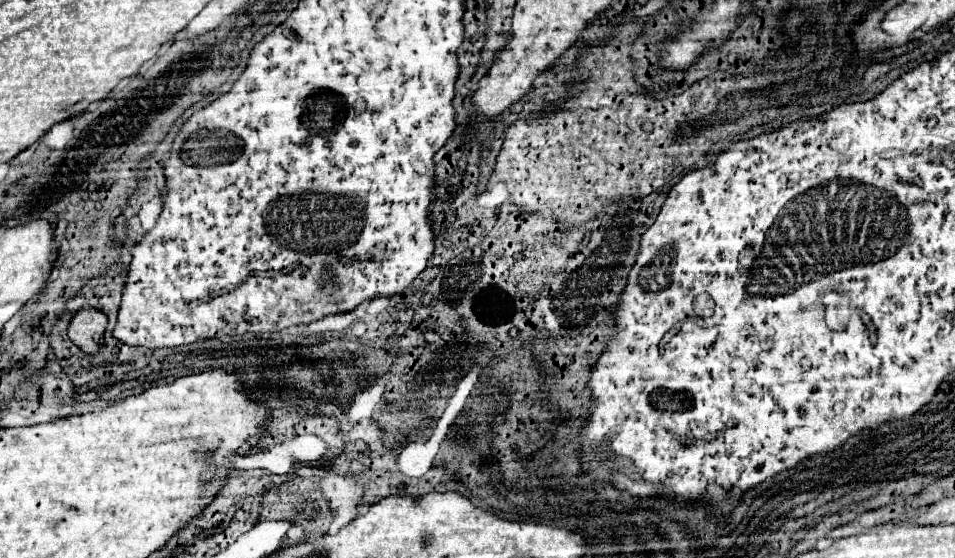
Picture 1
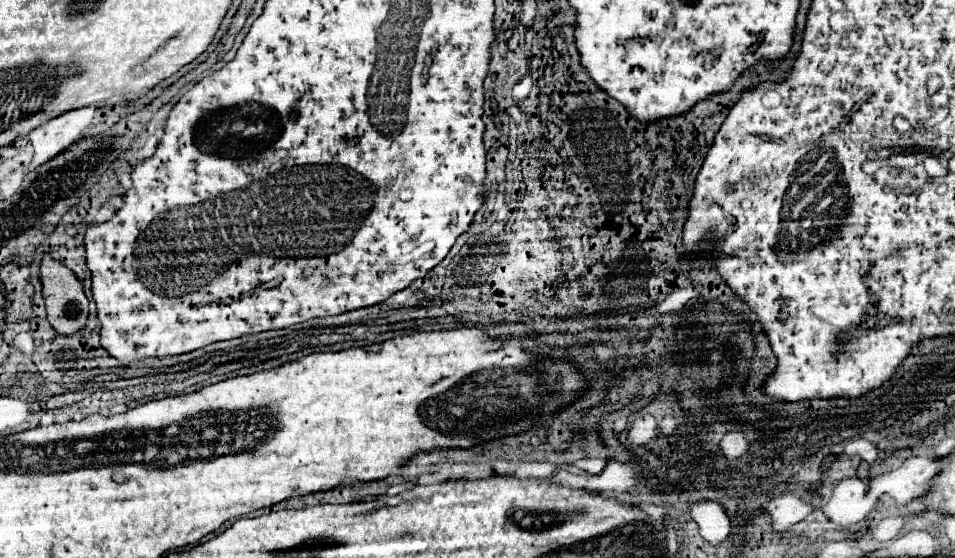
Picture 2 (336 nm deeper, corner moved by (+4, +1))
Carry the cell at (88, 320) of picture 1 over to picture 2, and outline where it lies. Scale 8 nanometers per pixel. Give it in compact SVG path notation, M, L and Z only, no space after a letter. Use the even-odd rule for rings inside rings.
M44 254L40 262L40 282L42 282L42 296L46 304L48 322L52 324L52 328L64 336L74 334L80 328L84 328L86 318L88 318L88 298L82 290L80 280L72 274L72 270L68 270L62 262L54 260L50 254Z

